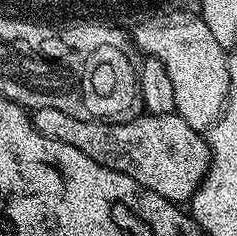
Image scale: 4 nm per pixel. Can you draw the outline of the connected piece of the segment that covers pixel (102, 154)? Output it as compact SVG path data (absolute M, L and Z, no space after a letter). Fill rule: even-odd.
M37 107L31 112L31 116L34 129L42 133L42 137L74 145L74 149L86 153L86 157L98 161L98 165L106 165L106 169L114 169L118 173L126 173L126 177L134 177L140 187L150 189L177 205L187 204L191 200L192 194L202 185L212 160L207 138L186 125L182 116L175 113L141 113L124 123L79 119L70 117L70 113L62 113L62 109L49 107Z

